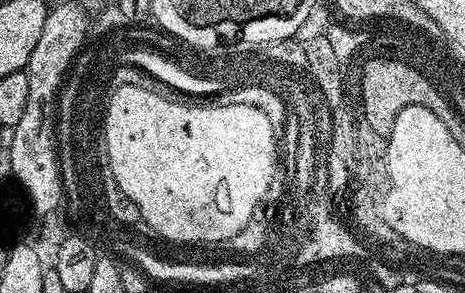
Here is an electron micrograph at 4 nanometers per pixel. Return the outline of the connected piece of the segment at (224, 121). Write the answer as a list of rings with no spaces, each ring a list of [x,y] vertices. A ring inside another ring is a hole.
[[[117,88],[106,100],[104,126],[111,176],[138,198],[138,207],[146,211],[166,235],[192,238],[202,245],[212,245],[222,235],[234,235],[254,199],[266,191],[279,144],[273,139],[271,122],[260,109],[242,104],[217,104],[193,107],[190,101],[170,101],[145,89]]]

